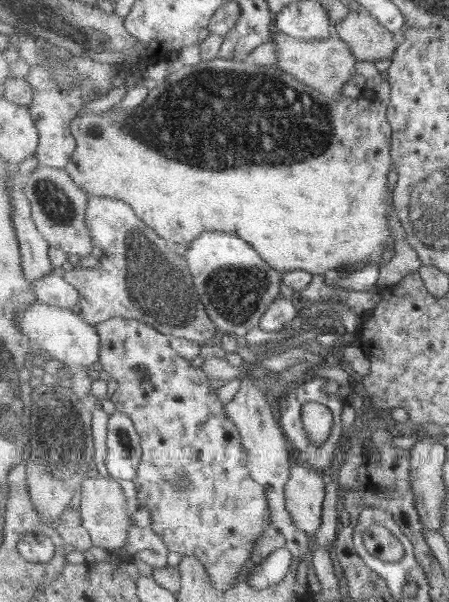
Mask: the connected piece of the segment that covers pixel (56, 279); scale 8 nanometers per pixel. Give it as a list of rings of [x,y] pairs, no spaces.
[[[56,269],[49,276],[43,276],[37,284],[32,286],[37,300],[41,303],[68,309],[80,304],[80,292],[63,277],[60,270]]]

